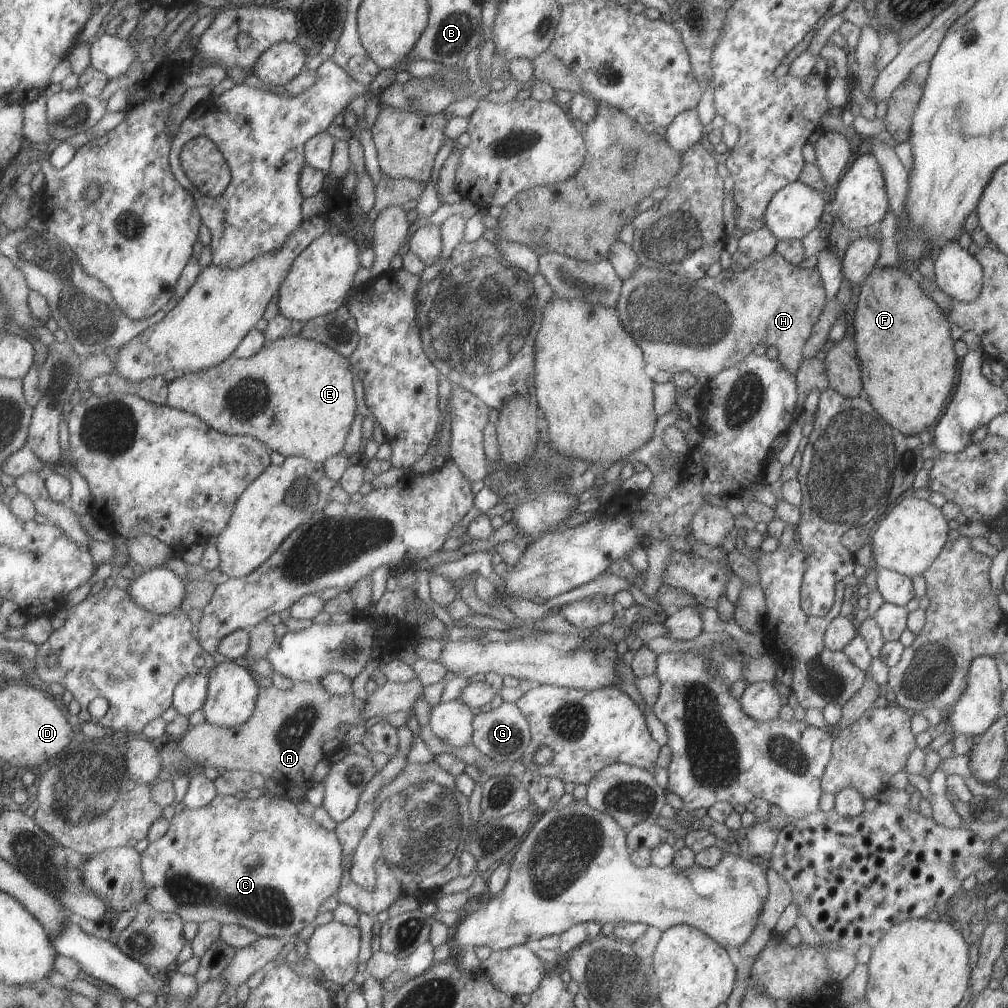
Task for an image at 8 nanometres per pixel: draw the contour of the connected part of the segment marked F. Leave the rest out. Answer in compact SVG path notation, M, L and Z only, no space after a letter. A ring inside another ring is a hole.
M897 267L874 268L862 282L853 316L854 340L842 338L835 345L828 345L822 360L828 380L828 388L845 398L863 396L873 410L887 420L901 434L917 435L937 422L945 398L951 394L955 363L953 342L949 333L950 322L935 302L919 287L917 277L909 276Z

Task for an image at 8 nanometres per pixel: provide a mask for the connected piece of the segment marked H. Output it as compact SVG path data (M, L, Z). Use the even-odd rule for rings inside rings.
M773 251L769 256L753 261L745 271L723 269L715 277L705 275L696 281L638 264L630 277L622 280L615 312L624 329L643 351L645 363L653 364L670 375L687 370L704 387L716 374L751 353L760 342L775 346L778 361L794 375L801 362L805 339L811 334L812 326L817 322L823 307L823 283L817 269L804 269L789 264Z

